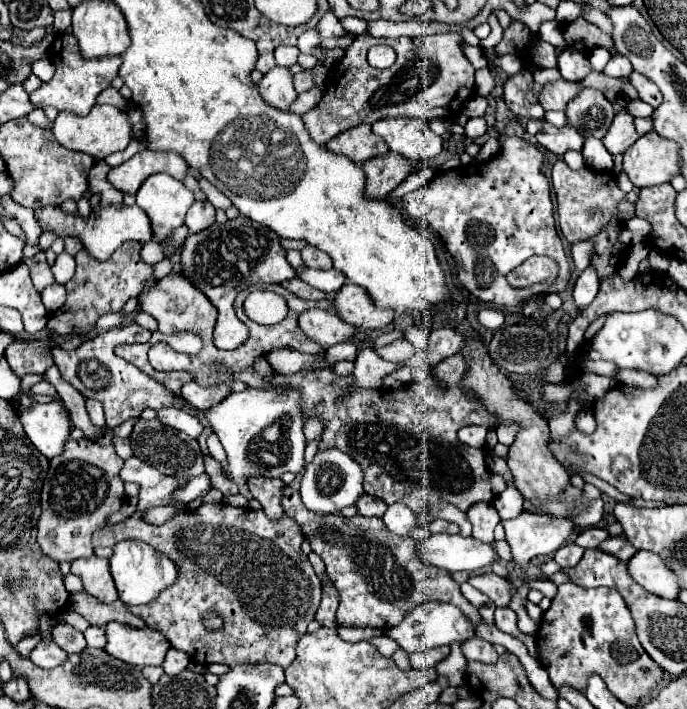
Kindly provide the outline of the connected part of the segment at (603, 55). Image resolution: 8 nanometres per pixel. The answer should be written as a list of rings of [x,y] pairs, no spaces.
[[[597,47],[597,49],[591,51],[589,59],[591,59],[591,65],[593,65],[595,71],[603,71],[603,67],[607,65],[607,61],[611,59],[611,53],[607,49],[603,49],[603,47]]]

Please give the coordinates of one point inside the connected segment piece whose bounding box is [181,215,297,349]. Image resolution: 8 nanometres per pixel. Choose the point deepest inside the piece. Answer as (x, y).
(216, 260)

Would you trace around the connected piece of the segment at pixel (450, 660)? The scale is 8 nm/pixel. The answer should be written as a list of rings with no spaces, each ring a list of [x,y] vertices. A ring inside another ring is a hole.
[[[453,643],[451,655],[445,661],[437,663],[435,669],[437,669],[437,675],[445,675],[451,685],[465,685],[465,677],[467,677],[465,665],[467,665],[467,659],[461,653],[461,643]]]

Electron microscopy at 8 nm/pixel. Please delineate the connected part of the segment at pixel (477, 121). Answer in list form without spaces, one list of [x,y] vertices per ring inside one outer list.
[[[473,117],[473,119],[469,119],[467,125],[465,125],[465,137],[469,137],[469,139],[481,137],[481,135],[485,135],[485,131],[487,131],[487,121],[485,121],[485,117]]]

